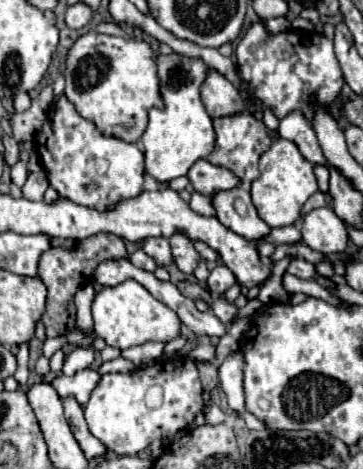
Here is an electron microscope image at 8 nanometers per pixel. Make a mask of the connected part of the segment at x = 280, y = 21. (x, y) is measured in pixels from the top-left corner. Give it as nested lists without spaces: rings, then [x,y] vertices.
[[[274,18],[274,20],[266,20],[266,26],[270,32],[278,34],[278,32],[286,32],[292,28],[292,22],[288,18]]]

